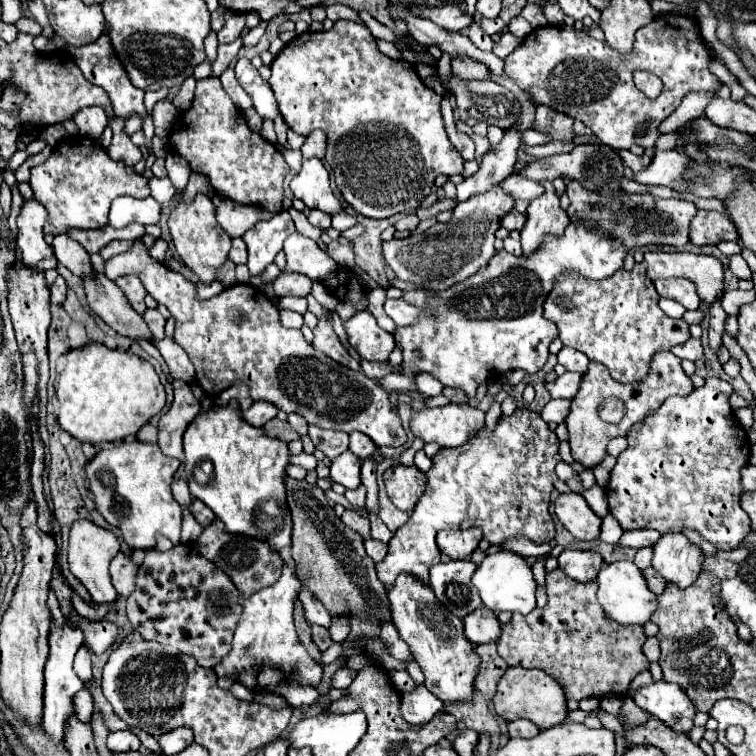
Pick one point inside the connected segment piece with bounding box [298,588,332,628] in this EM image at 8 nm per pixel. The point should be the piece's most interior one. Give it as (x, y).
(315, 612)

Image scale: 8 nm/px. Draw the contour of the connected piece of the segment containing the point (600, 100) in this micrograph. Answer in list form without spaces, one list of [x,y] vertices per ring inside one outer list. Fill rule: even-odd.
[[[658,14],[650,24],[640,28],[636,32],[636,42],[632,54],[616,54],[610,50],[604,42],[590,38],[586,32],[576,30],[560,30],[558,26],[544,26],[532,30],[522,44],[506,56],[506,70],[516,84],[526,90],[536,102],[544,102],[552,106],[558,112],[564,112],[572,116],[574,120],[582,120],[592,132],[608,146],[612,148],[630,148],[632,144],[640,144],[644,148],[652,148],[658,138],[658,124],[668,118],[682,102],[682,98],[688,92],[718,92],[722,82],[716,74],[710,70],[712,54],[706,46],[706,42],[700,36],[700,22],[694,16],[688,14]],[[636,70],[648,70],[656,74],[664,82],[664,90],[658,98],[648,98],[644,92],[640,92],[634,86],[632,74]],[[644,126],[644,134],[638,134],[636,130]]]

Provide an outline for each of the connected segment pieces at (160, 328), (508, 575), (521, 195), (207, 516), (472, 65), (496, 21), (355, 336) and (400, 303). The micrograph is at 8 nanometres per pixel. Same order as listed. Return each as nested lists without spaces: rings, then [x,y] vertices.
[[[146,310],[142,314],[144,322],[150,326],[150,332],[156,336],[156,338],[162,338],[164,336],[164,324],[166,324],[166,318],[158,312],[158,310]]]
[[[498,552],[498,554],[486,556],[484,562],[476,568],[476,572],[472,576],[472,584],[478,588],[484,606],[496,614],[504,612],[504,610],[528,614],[536,606],[536,598],[534,598],[536,582],[532,576],[532,568],[524,562],[524,558],[520,554]]]
[[[510,174],[504,182],[500,182],[500,188],[502,188],[504,192],[508,192],[516,202],[518,202],[518,200],[530,202],[530,200],[534,200],[536,196],[542,194],[540,182],[532,182],[532,180],[528,180],[528,178],[520,176],[520,174]]]
[[[192,500],[192,504],[190,504],[190,512],[192,512],[192,516],[196,518],[196,522],[202,526],[202,528],[206,528],[212,520],[214,520],[214,514],[212,514],[212,510],[208,508],[208,506],[204,506],[200,500]]]
[[[452,58],[452,74],[458,76],[462,82],[490,80],[488,68],[484,68],[478,62],[472,62],[470,58]]]
[[[482,18],[482,30],[486,32],[486,34],[498,34],[498,32],[502,32],[506,28],[506,24],[504,24],[504,20],[502,18],[492,18],[492,20],[488,20],[488,18]]]
[[[358,312],[344,324],[350,346],[370,362],[386,362],[390,352],[394,350],[394,338],[386,330],[382,330],[376,318],[370,312]]]
[[[386,300],[384,310],[398,326],[416,320],[416,308],[408,306],[404,300]]]

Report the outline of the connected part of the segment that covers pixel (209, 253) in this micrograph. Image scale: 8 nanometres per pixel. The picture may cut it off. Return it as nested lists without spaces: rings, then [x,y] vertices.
[[[198,194],[194,198],[194,202],[190,202],[190,204],[180,202],[168,218],[168,228],[172,234],[174,248],[176,248],[178,256],[182,258],[182,262],[200,278],[200,282],[204,282],[204,284],[214,282],[218,276],[218,270],[228,260],[228,250],[232,246],[232,240],[216,222],[216,208],[210,202],[210,198]]]

